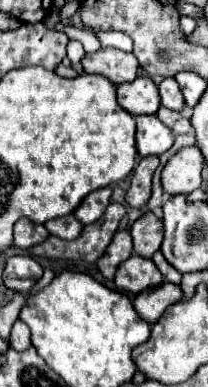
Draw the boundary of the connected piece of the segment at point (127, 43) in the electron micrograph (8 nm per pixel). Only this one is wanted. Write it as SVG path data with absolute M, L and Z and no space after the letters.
M102 32L98 34L103 48L114 47L124 50L124 52L132 52L132 40L130 36L122 34L122 32Z

